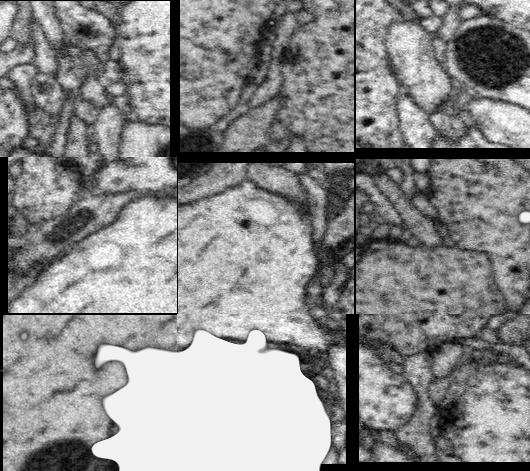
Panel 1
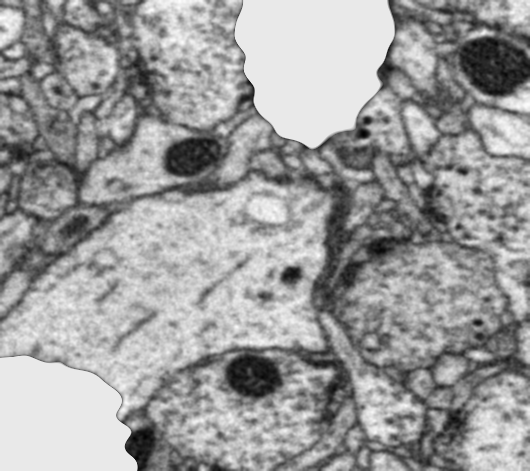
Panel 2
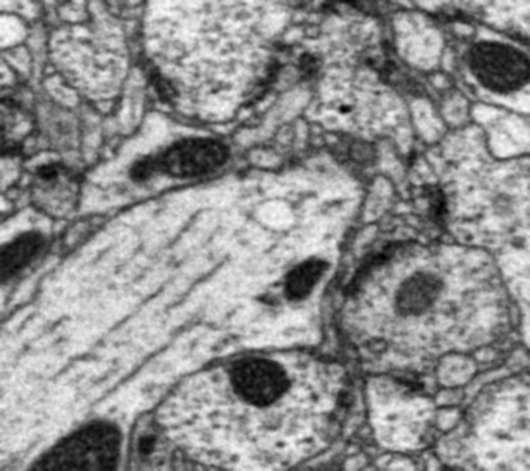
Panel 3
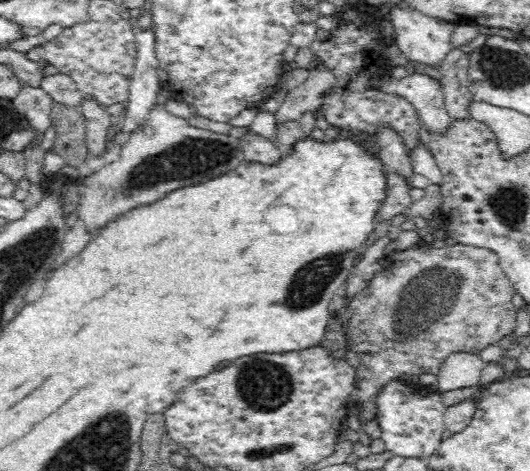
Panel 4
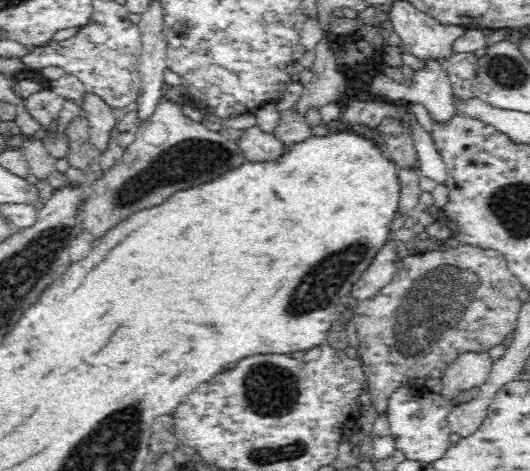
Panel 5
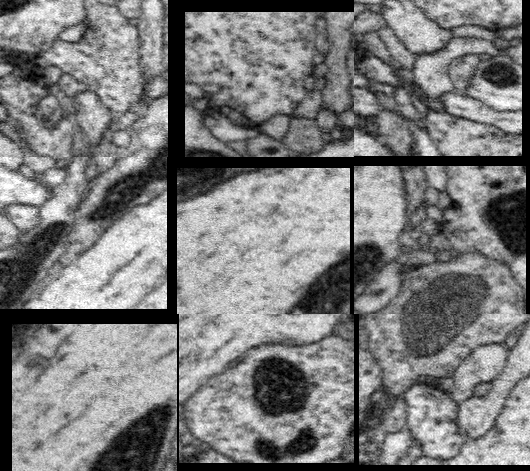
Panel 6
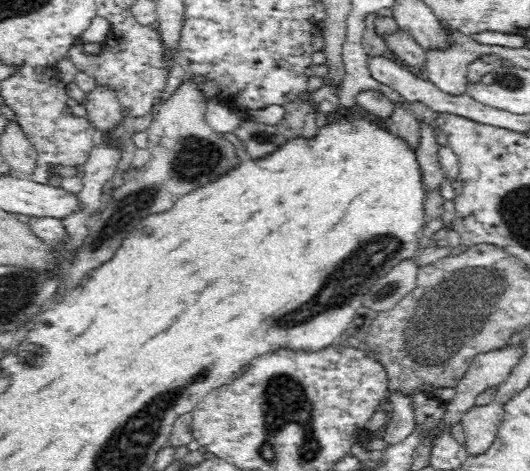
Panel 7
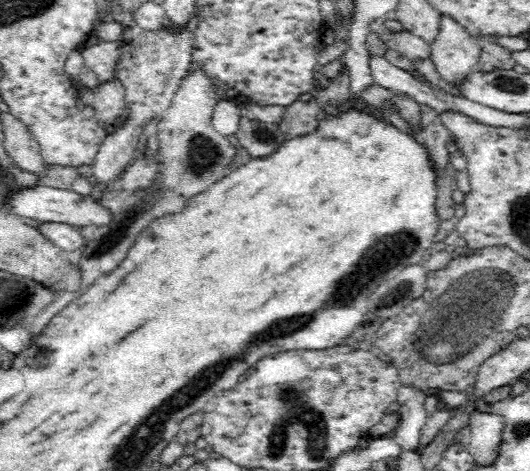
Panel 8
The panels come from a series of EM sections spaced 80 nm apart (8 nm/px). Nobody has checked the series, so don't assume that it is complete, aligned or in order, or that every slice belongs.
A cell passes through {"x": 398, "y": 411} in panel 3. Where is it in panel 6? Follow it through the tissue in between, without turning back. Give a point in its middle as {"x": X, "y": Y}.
{"x": 431, "y": 417}

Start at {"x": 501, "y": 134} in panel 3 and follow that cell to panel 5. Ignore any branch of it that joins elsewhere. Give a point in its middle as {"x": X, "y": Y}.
{"x": 523, "y": 129}

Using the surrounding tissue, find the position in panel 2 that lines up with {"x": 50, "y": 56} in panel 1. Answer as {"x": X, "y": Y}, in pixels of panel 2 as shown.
{"x": 58, "y": 56}

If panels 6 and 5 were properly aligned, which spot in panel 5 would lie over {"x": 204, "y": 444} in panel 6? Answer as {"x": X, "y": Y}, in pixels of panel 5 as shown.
{"x": 202, "y": 453}

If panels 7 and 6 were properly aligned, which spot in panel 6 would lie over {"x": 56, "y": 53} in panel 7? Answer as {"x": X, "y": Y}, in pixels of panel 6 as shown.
{"x": 46, "y": 53}

